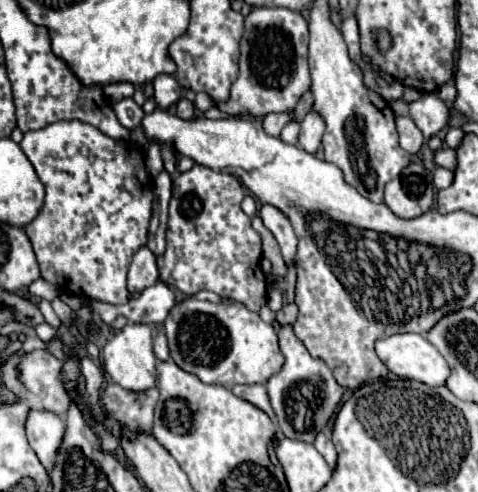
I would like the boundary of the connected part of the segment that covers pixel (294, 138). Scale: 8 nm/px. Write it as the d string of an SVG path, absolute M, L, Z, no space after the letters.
M288 122L282 132L280 132L280 140L286 144L298 144L298 132L300 132L300 124L298 122Z

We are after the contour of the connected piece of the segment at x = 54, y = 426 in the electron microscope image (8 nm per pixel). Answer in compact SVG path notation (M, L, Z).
M32 410L28 416L28 422L26 422L28 442L48 472L56 464L56 454L62 444L64 430L66 430L64 422L52 412Z

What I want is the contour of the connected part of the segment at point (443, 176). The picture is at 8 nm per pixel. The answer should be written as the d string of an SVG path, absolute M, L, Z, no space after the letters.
M436 168L436 172L434 172L434 186L436 188L448 188L452 184L452 180L454 180L454 174L450 170Z

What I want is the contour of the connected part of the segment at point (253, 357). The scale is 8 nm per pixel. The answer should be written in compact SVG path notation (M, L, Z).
M186 298L170 310L164 328L170 358L176 366L198 376L206 384L220 384L224 388L236 384L266 384L284 364L276 330L234 298L216 304Z

